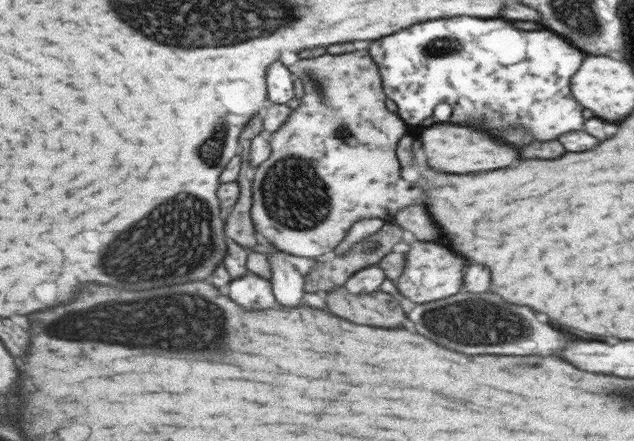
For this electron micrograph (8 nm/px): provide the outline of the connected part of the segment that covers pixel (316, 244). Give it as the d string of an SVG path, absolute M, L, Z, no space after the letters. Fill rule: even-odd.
M353 51L349 52L349 54L337 54L337 56L325 53L323 56L317 56L317 58L297 59L288 69L293 76L301 80L303 96L299 100L298 107L289 112L287 120L275 132L270 133L268 140L270 146L269 157L256 166L250 184L252 203L251 209L249 209L249 216L251 216L251 222L253 222L257 239L271 244L275 250L285 252L287 255L301 256L301 258L319 261L332 255L332 250L343 240L347 229L351 227L353 222L371 217L390 221L395 212L401 210L401 208L411 205L425 206L425 198L421 196L423 190L419 190L415 186L409 186L409 182L399 178L399 164L395 160L395 146L397 146L397 140L405 134L405 126L403 126L403 122L395 114L391 114L385 108L385 92L382 90L382 76L379 75L379 68L375 66L374 60L367 54L367 51Z

